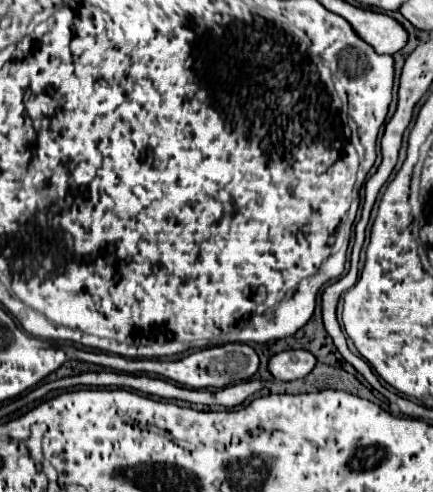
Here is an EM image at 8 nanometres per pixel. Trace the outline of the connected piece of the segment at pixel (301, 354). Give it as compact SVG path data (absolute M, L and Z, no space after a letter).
M290 349L274 355L268 363L270 373L280 381L294 381L306 377L316 365L316 357L304 349Z

